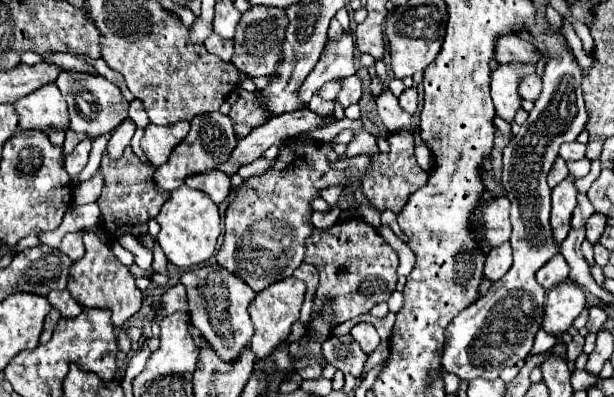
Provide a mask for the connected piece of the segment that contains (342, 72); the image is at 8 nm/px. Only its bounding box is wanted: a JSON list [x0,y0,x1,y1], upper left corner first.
[297,32,357,106]

